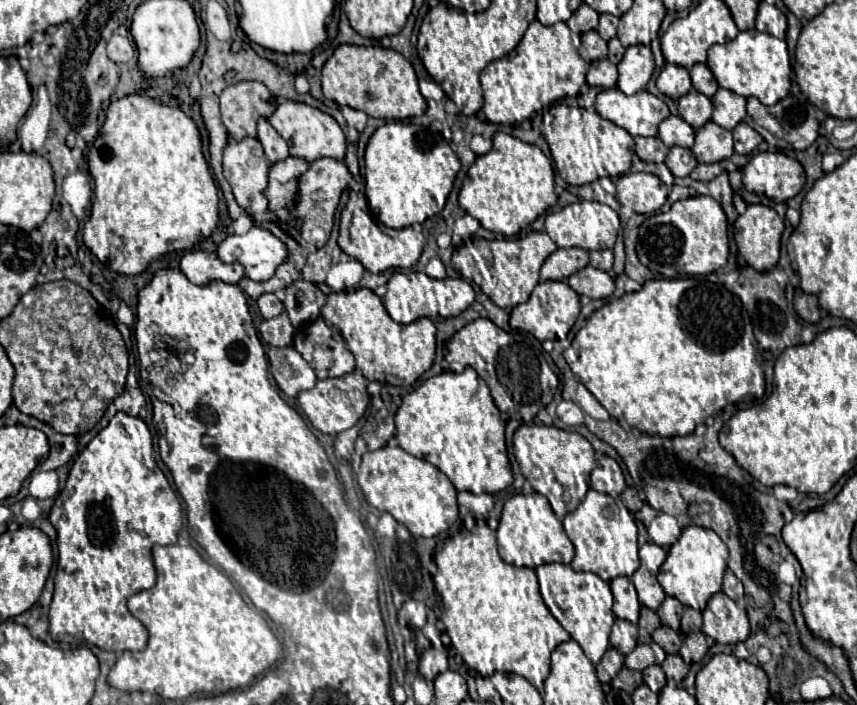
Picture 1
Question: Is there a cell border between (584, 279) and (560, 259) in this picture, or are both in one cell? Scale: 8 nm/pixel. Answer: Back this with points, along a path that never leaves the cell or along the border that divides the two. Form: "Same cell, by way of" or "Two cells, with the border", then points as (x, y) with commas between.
Two cells, with the border (566, 281), (569, 276), (590, 265)

